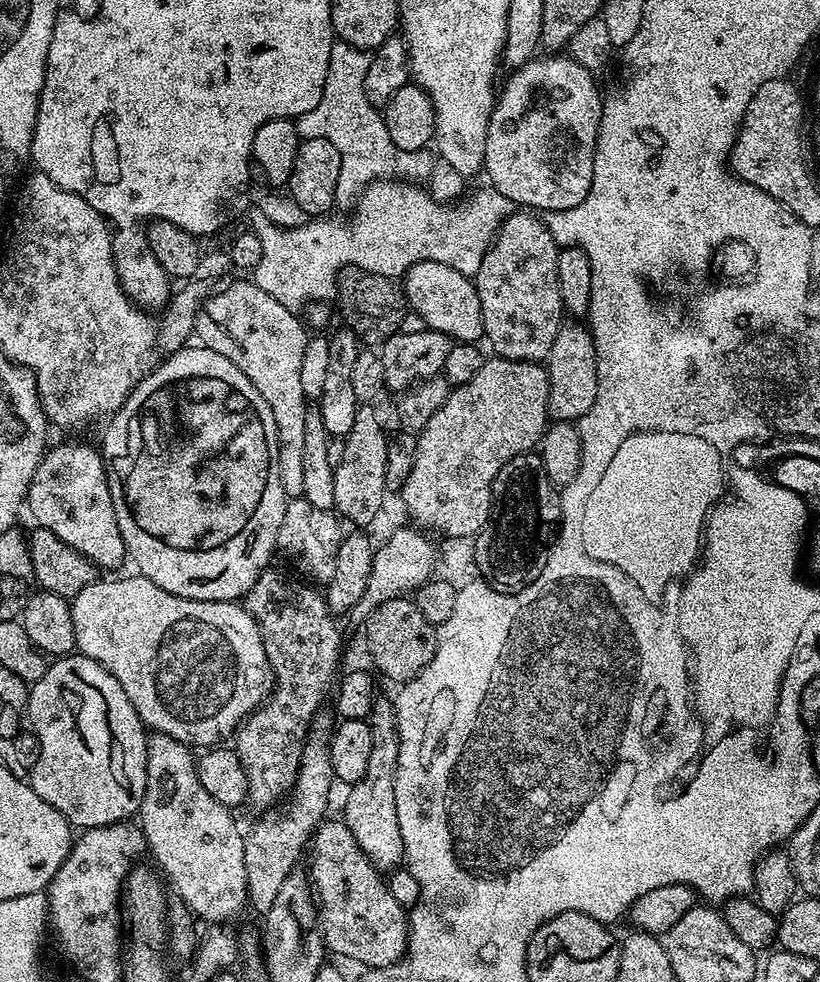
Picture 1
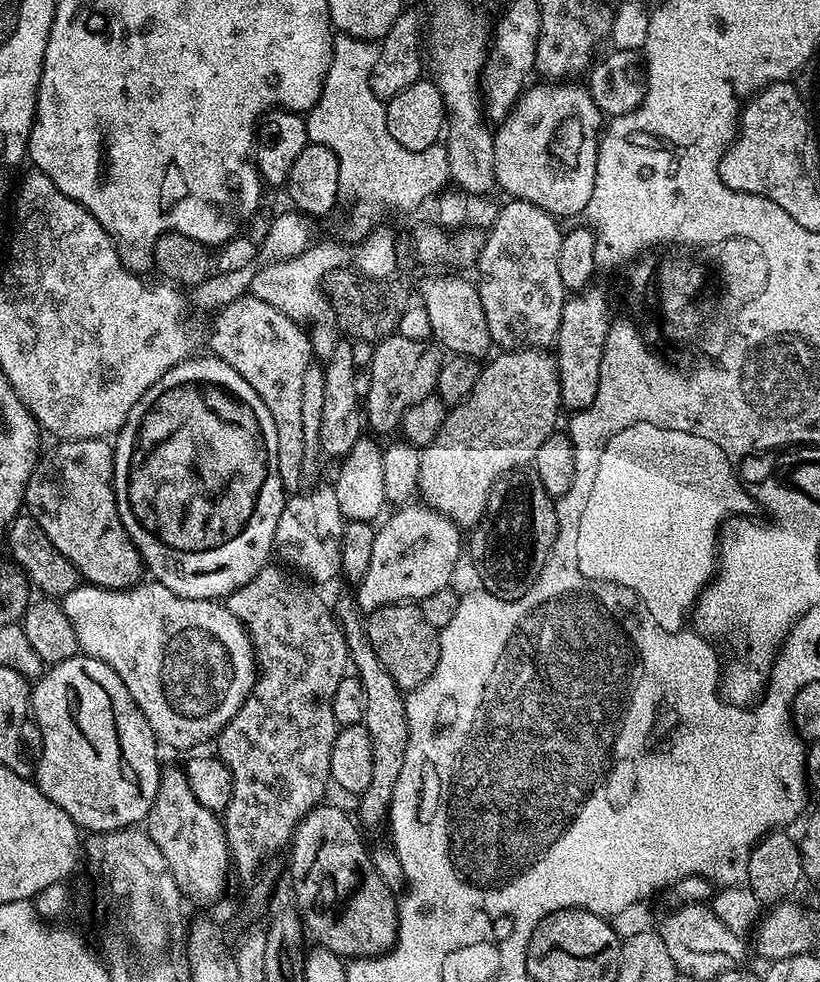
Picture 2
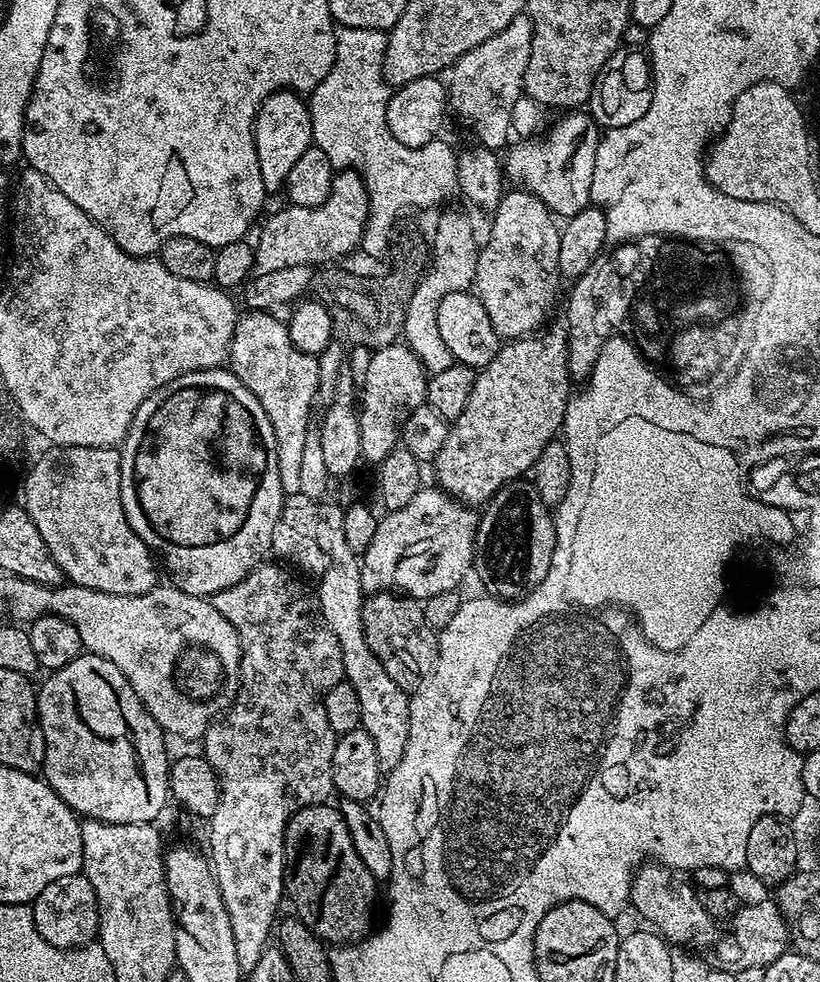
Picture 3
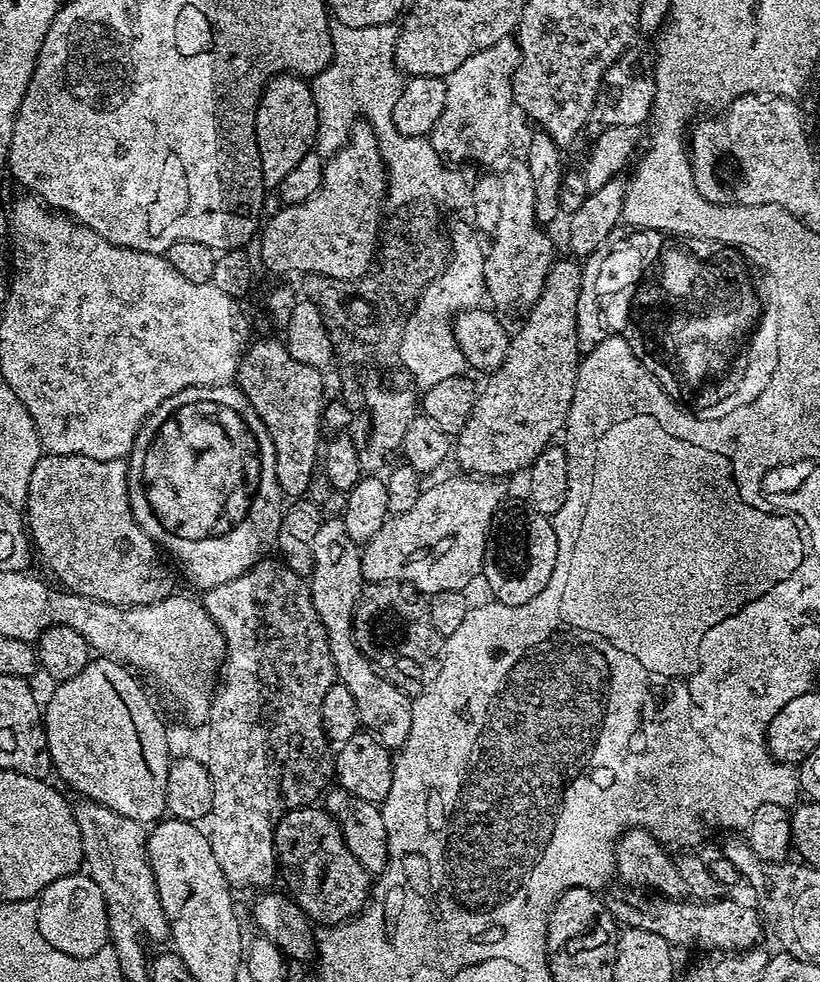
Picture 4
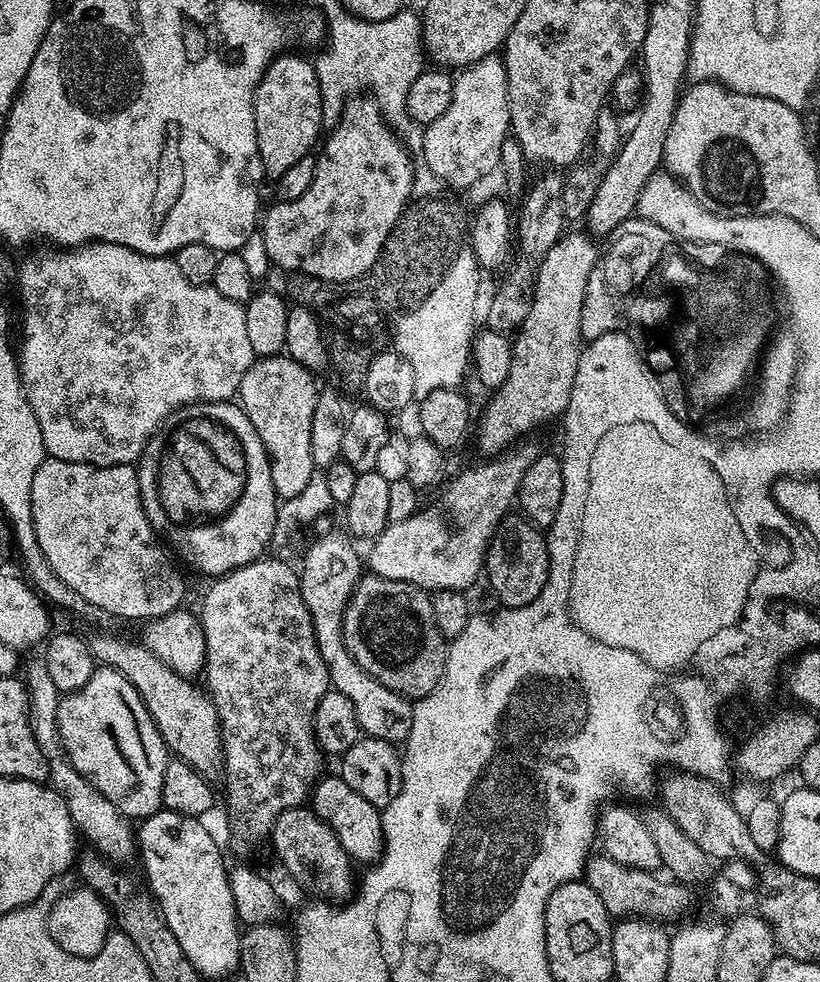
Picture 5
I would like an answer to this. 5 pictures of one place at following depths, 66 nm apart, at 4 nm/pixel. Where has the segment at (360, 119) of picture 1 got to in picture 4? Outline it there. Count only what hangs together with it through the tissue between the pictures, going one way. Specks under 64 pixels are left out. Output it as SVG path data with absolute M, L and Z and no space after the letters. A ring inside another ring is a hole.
M333 19L330 23L332 35L332 60L317 76L311 77L310 83L314 94L314 106L318 110L318 130L316 131L315 151L327 158L334 155L348 141L356 120L361 116L363 123L372 129L378 138L380 153L384 166L388 170L387 203L392 206L413 204L419 200L435 202L441 209L467 209L472 202L472 184L463 176L461 169L449 166L434 150L431 139L423 136L407 136L394 126L394 105L398 103L398 94L402 94L405 77L396 64L396 36L398 28L395 23L382 26L346 26Z

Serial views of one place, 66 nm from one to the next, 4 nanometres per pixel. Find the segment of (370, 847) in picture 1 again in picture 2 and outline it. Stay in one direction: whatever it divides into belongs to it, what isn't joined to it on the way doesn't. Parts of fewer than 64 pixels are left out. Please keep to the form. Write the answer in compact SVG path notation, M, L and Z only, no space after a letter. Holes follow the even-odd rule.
M351 599L348 600L340 600L334 604L334 615L340 622L341 630L344 631L348 659L354 669L354 675L362 682L362 690L366 690L366 714L363 724L370 734L370 746L374 746L374 778L370 778L370 786L366 786L366 790L359 793L358 820L361 825L380 823L383 825L392 801L392 788L398 782L398 774L402 774L402 762L406 762L406 742L408 741L408 719L404 705L406 696L401 689L397 688L394 678L390 678L378 654L374 654L374 646L370 646L368 641L362 613Z

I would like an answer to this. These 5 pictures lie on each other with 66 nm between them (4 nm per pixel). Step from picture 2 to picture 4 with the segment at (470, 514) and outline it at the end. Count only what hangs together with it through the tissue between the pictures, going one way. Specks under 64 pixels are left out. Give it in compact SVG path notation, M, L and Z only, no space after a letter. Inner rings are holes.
M567 258L568 260L557 259L553 263L550 274L544 279L544 289L538 298L538 302L532 308L528 309L523 317L524 325L517 330L516 334L511 337L509 348L506 350L506 358L502 362L502 366L497 372L491 373L487 377L488 385L479 389L476 401L474 402L474 410L470 414L470 418L466 418L466 426L462 426L459 436L454 440L454 460L460 463L459 471L464 474L475 474L480 478L505 478L511 472L523 473L525 470L532 467L534 458L538 458L538 454L542 454L542 450L549 447L553 443L552 440L557 435L558 437L564 431L564 423L568 421L568 416L572 412L570 410L570 402L574 402L576 395L574 394L574 386L578 378L578 370L580 369L580 361L582 359L582 349L578 342L578 322L576 315L578 314L578 290L580 289L580 273L581 265L575 259Z

